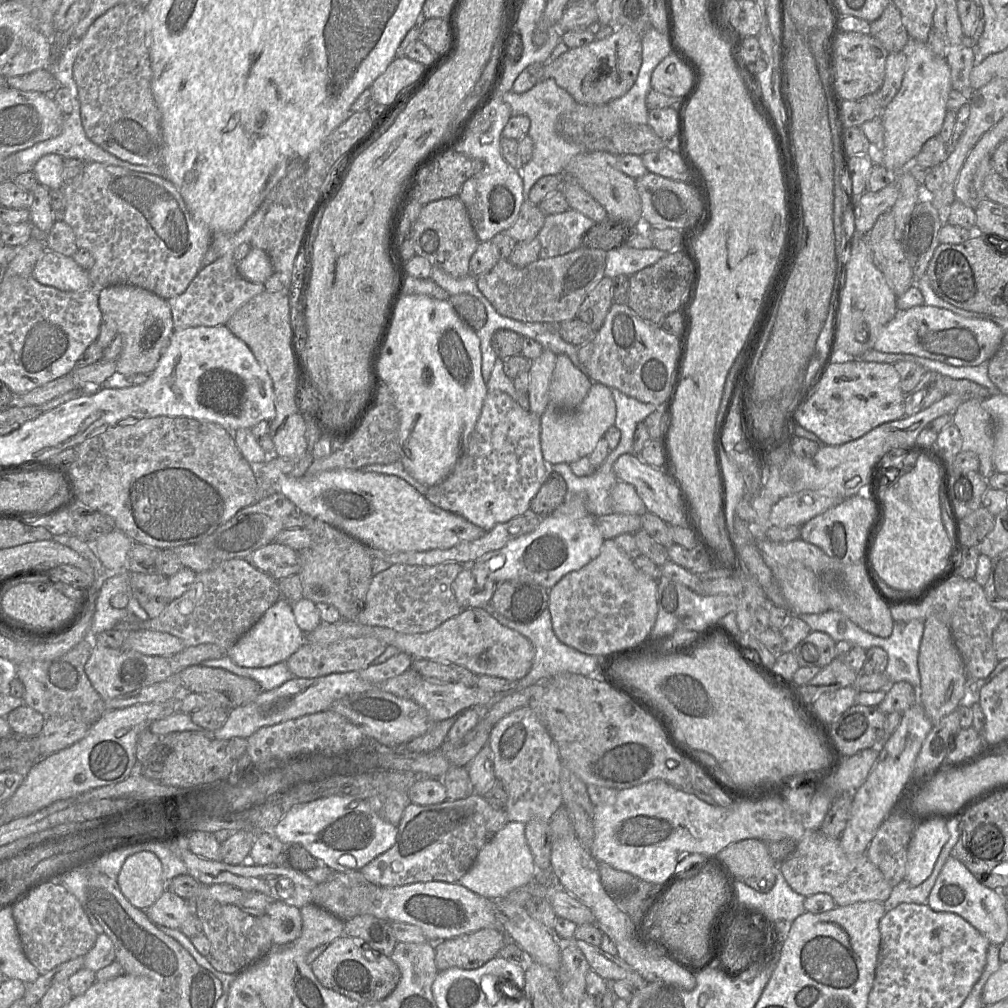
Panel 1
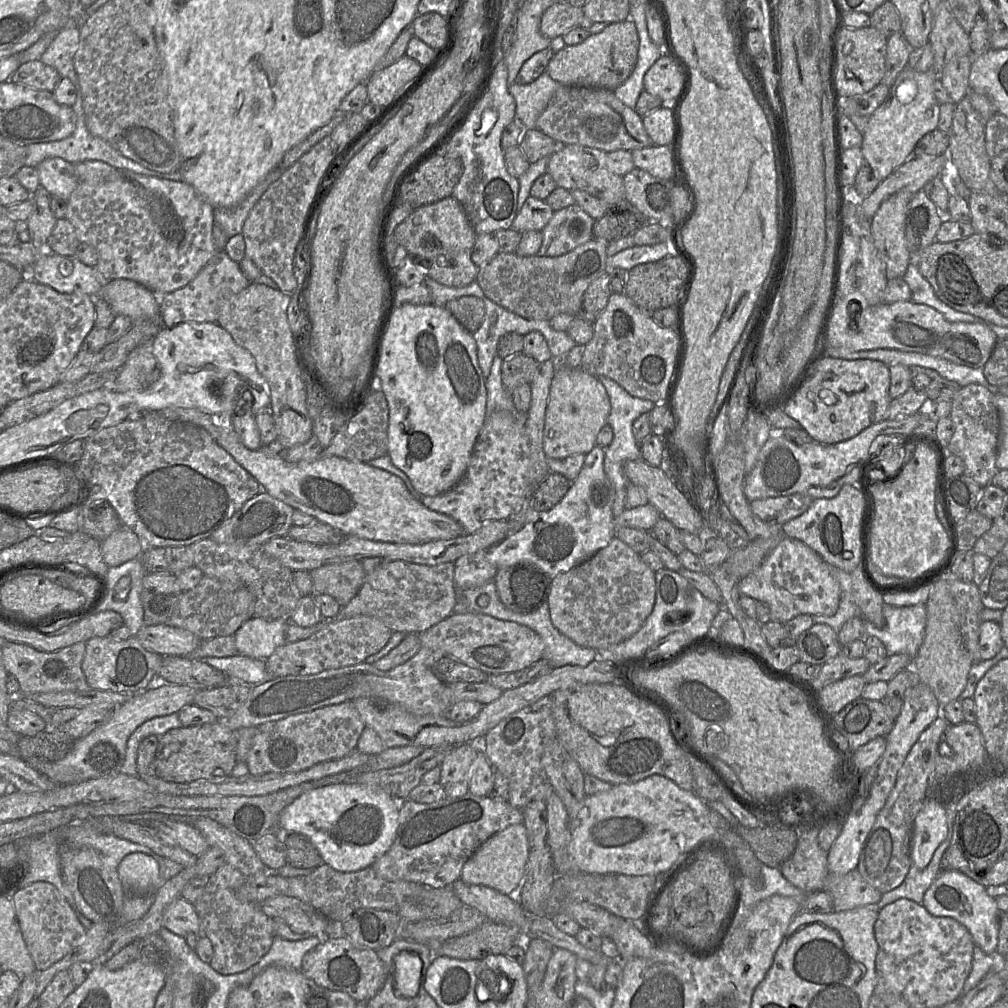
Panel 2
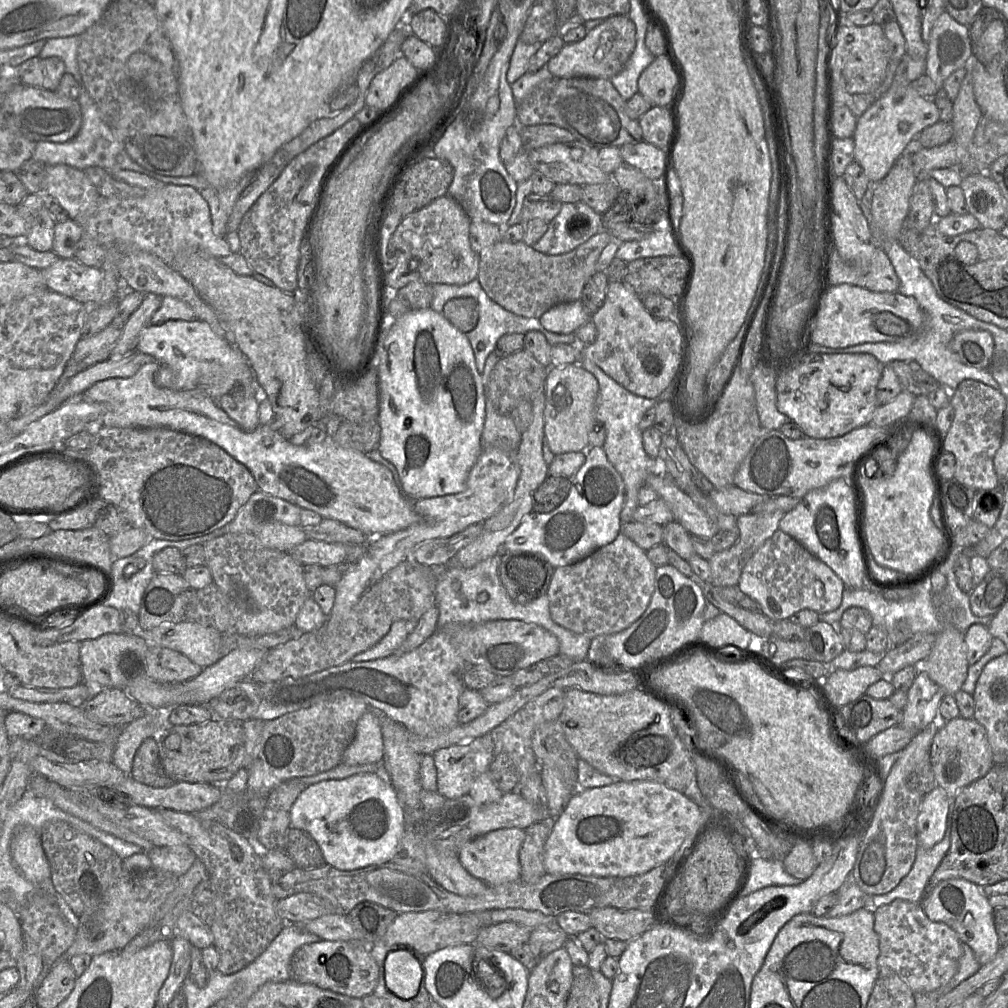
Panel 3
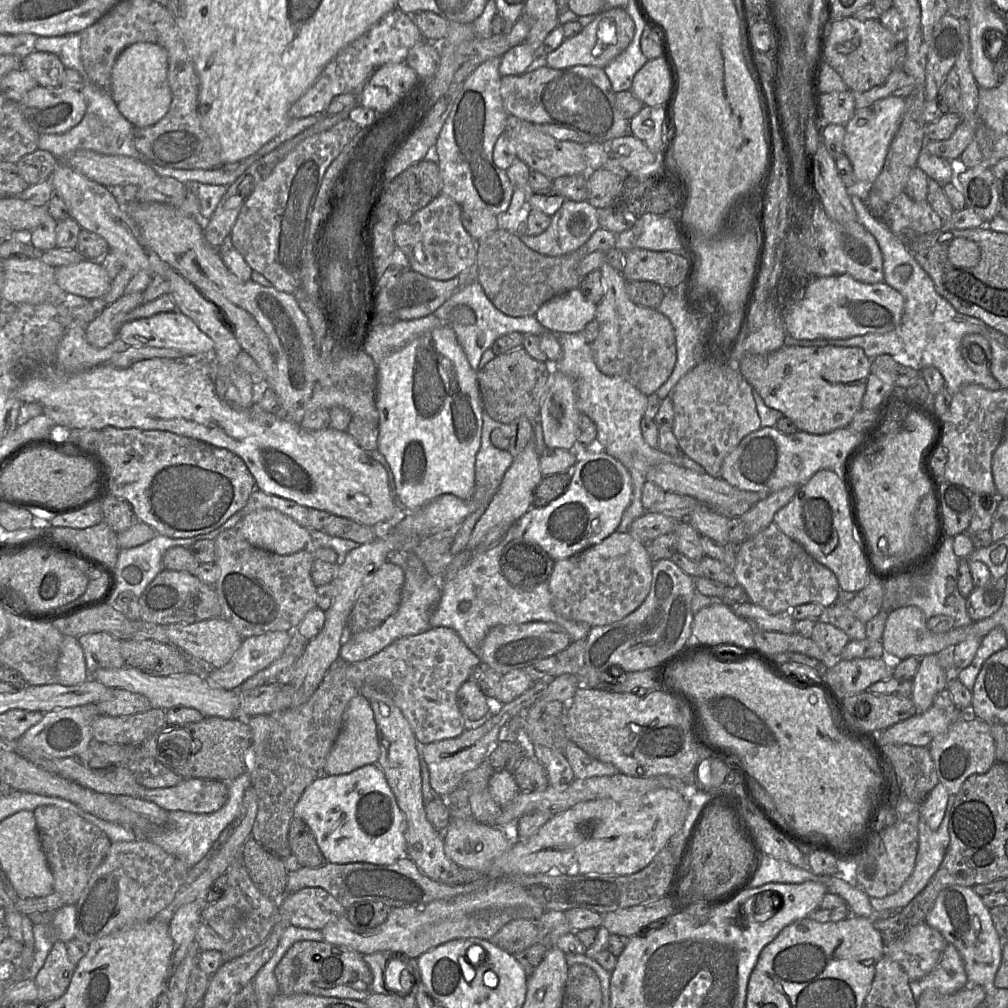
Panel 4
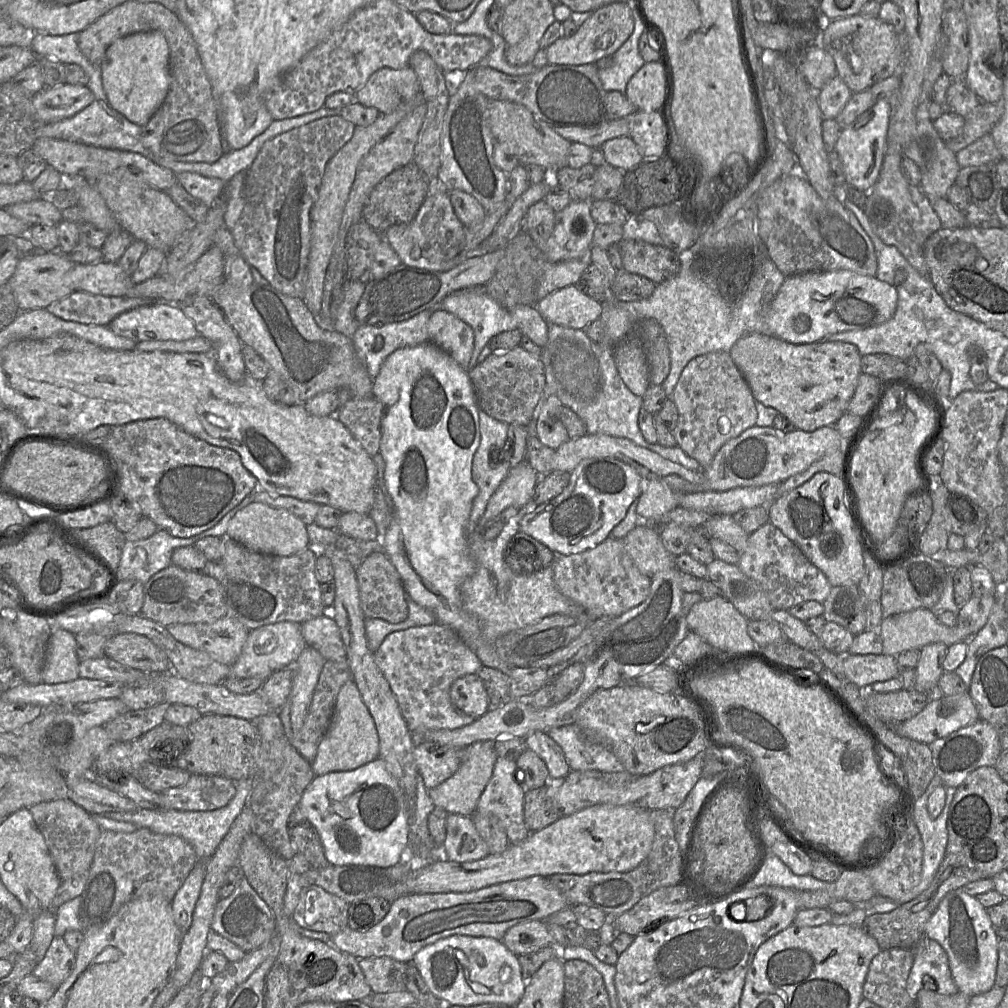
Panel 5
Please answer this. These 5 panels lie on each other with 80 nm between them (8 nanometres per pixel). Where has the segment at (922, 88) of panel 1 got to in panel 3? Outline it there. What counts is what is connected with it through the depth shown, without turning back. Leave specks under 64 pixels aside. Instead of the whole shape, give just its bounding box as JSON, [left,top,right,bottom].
[854,84,940,183]

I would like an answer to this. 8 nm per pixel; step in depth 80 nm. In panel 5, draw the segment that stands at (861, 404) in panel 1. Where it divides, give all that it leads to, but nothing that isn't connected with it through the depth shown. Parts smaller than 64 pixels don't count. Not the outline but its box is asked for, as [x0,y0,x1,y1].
[730,333,862,432]

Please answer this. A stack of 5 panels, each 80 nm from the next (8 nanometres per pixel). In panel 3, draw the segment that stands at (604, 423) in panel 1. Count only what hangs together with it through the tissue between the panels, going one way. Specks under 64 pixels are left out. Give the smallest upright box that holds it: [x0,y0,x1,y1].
[544,364,598,455]

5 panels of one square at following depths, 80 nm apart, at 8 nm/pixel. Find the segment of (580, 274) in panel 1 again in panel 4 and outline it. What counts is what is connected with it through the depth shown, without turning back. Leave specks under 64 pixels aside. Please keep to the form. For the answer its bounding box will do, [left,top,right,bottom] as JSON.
[476,227,616,317]

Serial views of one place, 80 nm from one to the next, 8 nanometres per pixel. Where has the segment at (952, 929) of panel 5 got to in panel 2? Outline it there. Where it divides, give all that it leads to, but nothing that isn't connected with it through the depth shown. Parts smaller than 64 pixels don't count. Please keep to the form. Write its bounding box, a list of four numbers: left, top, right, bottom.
[922,871,1000,955]

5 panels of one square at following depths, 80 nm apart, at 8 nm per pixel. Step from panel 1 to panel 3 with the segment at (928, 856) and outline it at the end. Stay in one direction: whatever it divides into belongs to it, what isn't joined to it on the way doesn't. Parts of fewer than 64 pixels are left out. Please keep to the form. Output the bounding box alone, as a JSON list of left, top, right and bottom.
[917,786,949,848]

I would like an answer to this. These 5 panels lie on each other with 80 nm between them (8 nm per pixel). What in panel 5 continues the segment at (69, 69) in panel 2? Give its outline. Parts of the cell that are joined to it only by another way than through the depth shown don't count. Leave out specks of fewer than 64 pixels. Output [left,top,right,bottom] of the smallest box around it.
[31,32,101,71]

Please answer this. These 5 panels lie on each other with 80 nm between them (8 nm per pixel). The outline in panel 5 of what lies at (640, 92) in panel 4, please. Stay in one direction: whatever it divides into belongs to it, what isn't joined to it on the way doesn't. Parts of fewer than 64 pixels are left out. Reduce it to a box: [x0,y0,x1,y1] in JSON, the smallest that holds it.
[624,60,667,112]

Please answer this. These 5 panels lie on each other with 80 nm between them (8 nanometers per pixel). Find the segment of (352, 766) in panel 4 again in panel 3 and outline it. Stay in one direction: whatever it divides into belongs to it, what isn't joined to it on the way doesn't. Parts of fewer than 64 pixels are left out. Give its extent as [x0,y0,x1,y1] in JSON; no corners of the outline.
[342,708,384,765]

